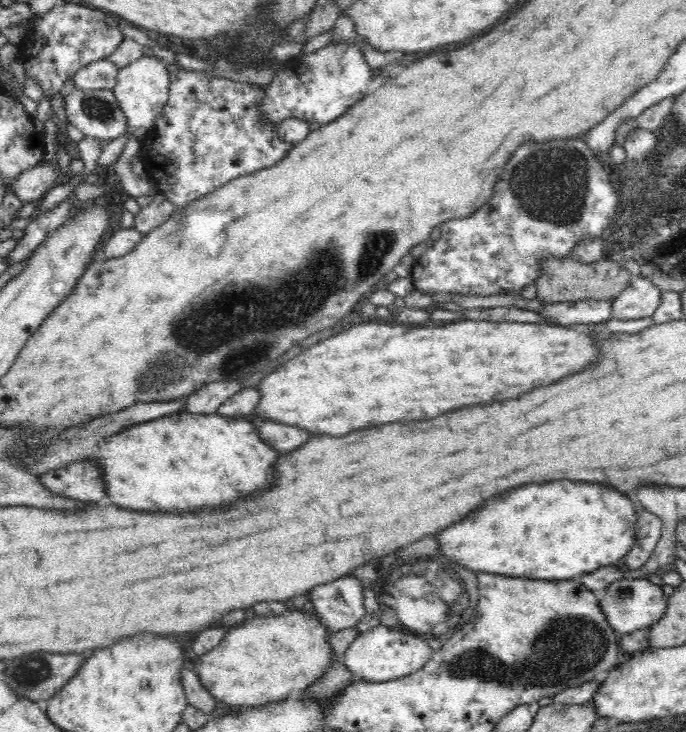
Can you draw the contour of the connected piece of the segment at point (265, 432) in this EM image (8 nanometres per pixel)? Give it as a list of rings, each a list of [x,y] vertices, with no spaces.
[[[256,420],[254,422],[260,438],[279,454],[288,453],[298,446],[302,446],[304,442],[308,442],[310,434],[302,428],[296,426],[286,426],[280,422],[272,422],[271,420]]]

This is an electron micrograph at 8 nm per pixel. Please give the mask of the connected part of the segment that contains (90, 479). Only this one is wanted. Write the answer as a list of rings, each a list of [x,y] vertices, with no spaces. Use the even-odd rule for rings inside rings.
[[[82,460],[66,467],[48,470],[39,481],[52,494],[82,502],[107,502],[101,470],[96,463]]]

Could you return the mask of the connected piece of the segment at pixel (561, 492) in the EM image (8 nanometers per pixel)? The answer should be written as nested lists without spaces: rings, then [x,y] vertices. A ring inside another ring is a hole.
[[[558,480],[528,484],[506,492],[504,502],[484,502],[484,506],[468,514],[468,518],[444,530],[438,538],[440,553],[474,572],[494,572],[542,580],[570,580],[574,576],[594,572],[600,566],[616,564],[630,552],[636,542],[636,510],[637,507],[626,494],[598,482]]]

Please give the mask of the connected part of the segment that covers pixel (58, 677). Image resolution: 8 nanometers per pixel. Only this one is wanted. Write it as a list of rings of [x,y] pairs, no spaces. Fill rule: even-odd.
[[[34,652],[24,654],[20,658],[6,662],[3,679],[12,687],[12,691],[35,703],[44,704],[52,698],[75,674],[80,666],[86,662],[88,653],[48,654],[48,652]]]

